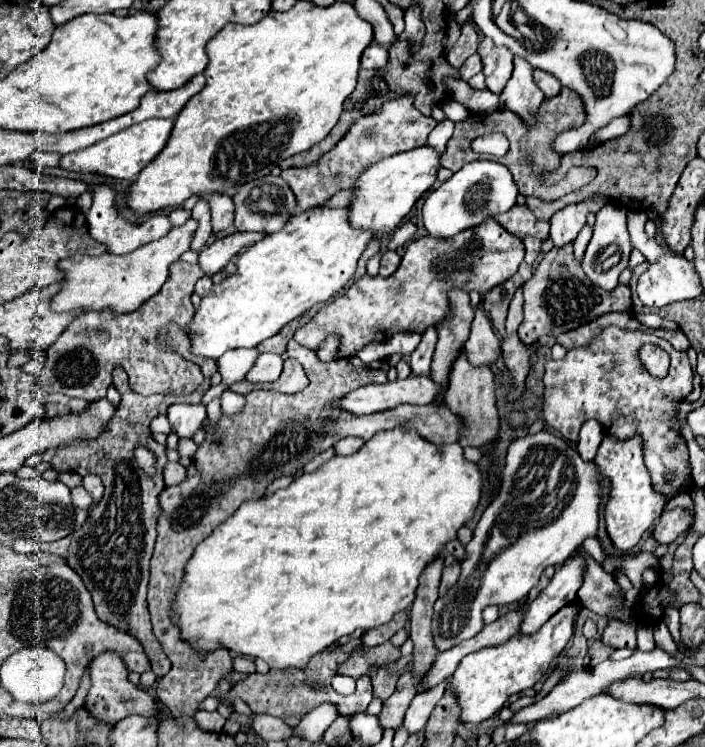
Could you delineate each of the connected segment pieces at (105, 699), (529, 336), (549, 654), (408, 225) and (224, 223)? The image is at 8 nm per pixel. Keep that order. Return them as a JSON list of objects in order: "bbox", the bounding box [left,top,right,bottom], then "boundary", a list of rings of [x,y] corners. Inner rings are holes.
[{"bbox":[86,652,158,724],"boundary":[[[102,652],[100,656],[96,656],[96,660],[92,660],[90,668],[92,668],[92,688],[86,696],[86,708],[96,718],[116,724],[130,714],[140,714],[140,716],[158,714],[158,706],[154,698],[146,690],[134,686],[128,680],[128,668],[124,668],[124,662],[120,660],[120,656],[116,656],[114,652]]]},{"bbox":[518,244,632,344],"boundary":[[[566,244],[564,248],[554,246],[538,264],[532,278],[524,284],[524,320],[518,328],[518,336],[524,344],[532,344],[542,336],[558,336],[566,330],[588,324],[590,320],[596,320],[608,312],[630,310],[630,306],[632,300],[628,286],[620,284],[612,292],[596,288],[586,278],[580,264],[574,260],[572,244]]]},{"bbox":[452,600,582,724],"boundary":[[[578,600],[574,604],[566,604],[538,632],[534,634],[518,632],[504,644],[488,646],[482,648],[480,652],[470,652],[468,656],[464,656],[464,660],[460,662],[458,670],[452,676],[452,686],[462,706],[460,714],[462,722],[480,724],[494,716],[512,694],[532,688],[548,672],[552,660],[564,650],[564,646],[572,638],[574,622],[580,614],[580,608],[582,606]]]},{"bbox":[388,222,417,250],"boundary":[[[406,222],[398,227],[388,245],[389,250],[396,250],[398,247],[404,246],[410,242],[417,232],[417,227],[412,222]]]},{"bbox":[208,193,234,232],"boundary":[[[213,193],[208,199],[210,210],[212,210],[212,226],[214,232],[222,232],[232,226],[234,222],[234,204],[230,196]]]}]

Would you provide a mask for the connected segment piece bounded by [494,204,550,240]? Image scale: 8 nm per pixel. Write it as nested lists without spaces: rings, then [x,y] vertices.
[[[514,206],[510,212],[504,212],[500,216],[494,216],[504,228],[508,228],[512,234],[524,238],[526,234],[532,234],[540,240],[546,240],[548,238],[548,230],[550,230],[550,224],[548,222],[540,222],[530,210],[528,206]]]

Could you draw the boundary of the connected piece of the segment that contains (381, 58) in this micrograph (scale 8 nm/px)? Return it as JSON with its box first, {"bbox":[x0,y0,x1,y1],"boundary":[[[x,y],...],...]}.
{"bbox":[362,44,390,70],"boundary":[[[370,44],[362,54],[362,68],[368,68],[368,70],[386,68],[388,58],[390,56],[388,56],[386,48],[380,48],[380,44]]]}

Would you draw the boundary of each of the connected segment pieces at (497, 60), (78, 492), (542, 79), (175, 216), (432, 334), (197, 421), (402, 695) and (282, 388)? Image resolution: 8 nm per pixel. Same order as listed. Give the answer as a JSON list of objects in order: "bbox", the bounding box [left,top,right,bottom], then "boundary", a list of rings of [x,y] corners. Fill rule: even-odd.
[{"bbox":[478,38,512,94],"boundary":[[[484,38],[478,44],[478,54],[484,64],[484,76],[488,90],[500,94],[506,80],[512,76],[512,52],[502,46],[494,46],[492,40]]]},{"bbox":[72,486,92,510],"boundary":[[[82,486],[72,488],[72,502],[76,504],[76,508],[84,508],[84,510],[90,510],[90,506],[92,506],[92,498]]]},{"bbox":[534,70,560,98],"boundary":[[[536,70],[534,72],[534,80],[536,80],[536,86],[544,92],[546,98],[560,94],[560,84],[558,84],[556,78],[552,78],[552,74],[542,72],[542,70]]]},{"bbox":[168,208,191,226],"boundary":[[[177,208],[168,213],[168,218],[172,226],[181,226],[191,217],[191,212],[182,208]]]},{"bbox":[408,328,436,376],"boundary":[[[428,328],[422,334],[422,340],[416,346],[416,350],[408,356],[408,364],[412,368],[412,374],[420,374],[420,376],[430,374],[430,364],[432,364],[434,348],[436,348],[436,330]]]},{"bbox":[168,404,206,438],"boundary":[[[172,404],[168,408],[168,422],[172,432],[180,438],[192,438],[206,420],[206,406],[200,404]]]},{"bbox":[380,672,418,728],"boundary":[[[404,672],[398,680],[396,692],[384,702],[384,708],[380,712],[380,724],[384,728],[400,728],[404,714],[410,706],[410,702],[414,700],[414,696],[418,694],[418,690],[414,688],[414,676],[412,672]]]},{"bbox":[270,358,308,394],"boundary":[[[288,358],[288,360],[284,362],[284,370],[282,370],[280,378],[278,378],[276,382],[272,382],[270,388],[278,390],[278,392],[288,392],[288,394],[292,394],[292,392],[300,392],[306,384],[308,384],[308,378],[306,378],[304,368],[300,366],[300,362]]]}]

